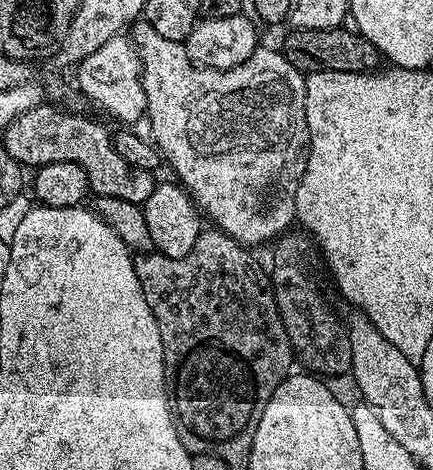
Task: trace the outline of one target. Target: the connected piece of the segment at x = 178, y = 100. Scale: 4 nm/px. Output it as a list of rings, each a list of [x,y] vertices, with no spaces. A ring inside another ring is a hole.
[[[140,21],[135,24],[130,38],[136,45],[136,52],[140,54],[140,68],[142,69],[142,89],[146,89],[146,123],[152,126],[151,138],[157,147],[160,148],[161,156],[170,166],[176,170],[175,178],[191,193],[198,202],[199,208],[213,219],[219,230],[225,231],[232,239],[245,245],[252,243],[264,243],[275,240],[285,234],[288,227],[296,219],[296,198],[298,197],[298,185],[302,181],[302,173],[306,173],[306,161],[308,150],[312,148],[312,134],[306,125],[306,93],[304,92],[305,76],[279,51],[264,51],[257,49],[250,58],[242,61],[242,65],[234,65],[234,69],[219,71],[209,67],[198,67],[192,62],[188,55],[188,48],[184,43],[178,41],[166,41],[159,33],[148,24],[147,21]]]

